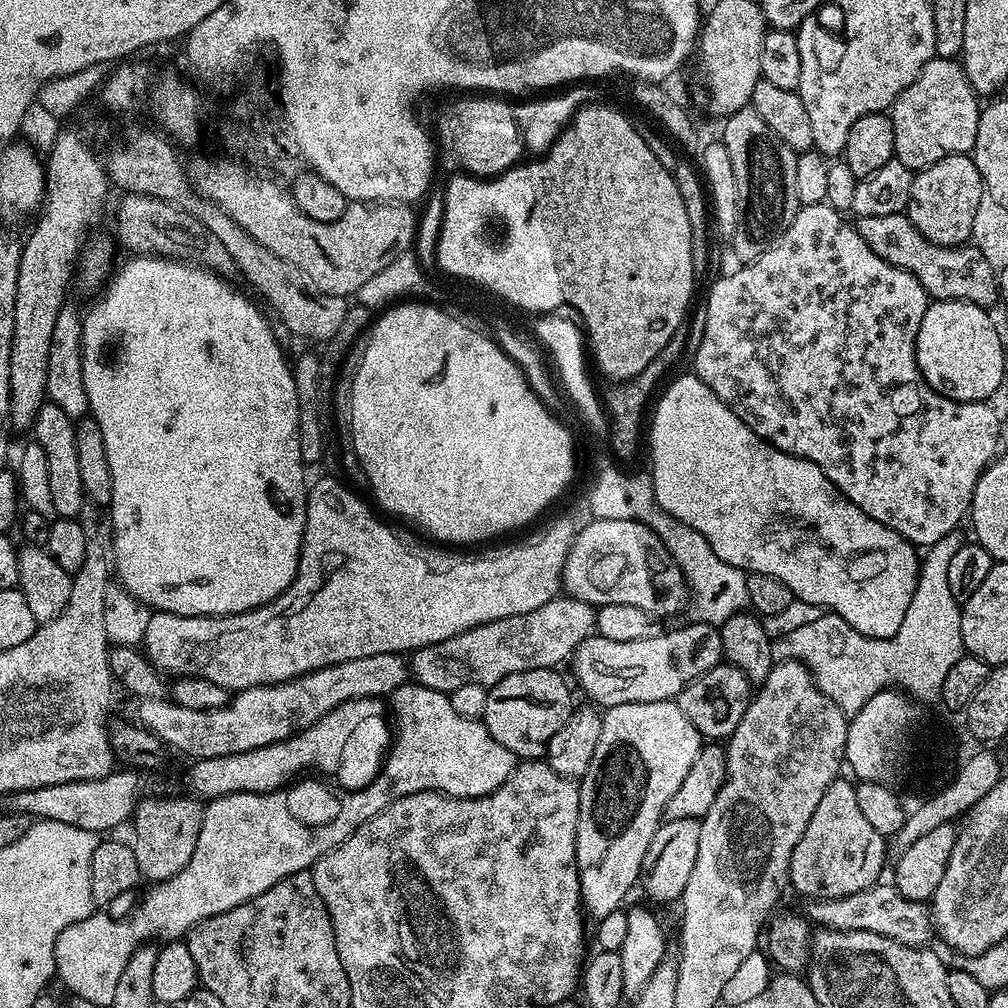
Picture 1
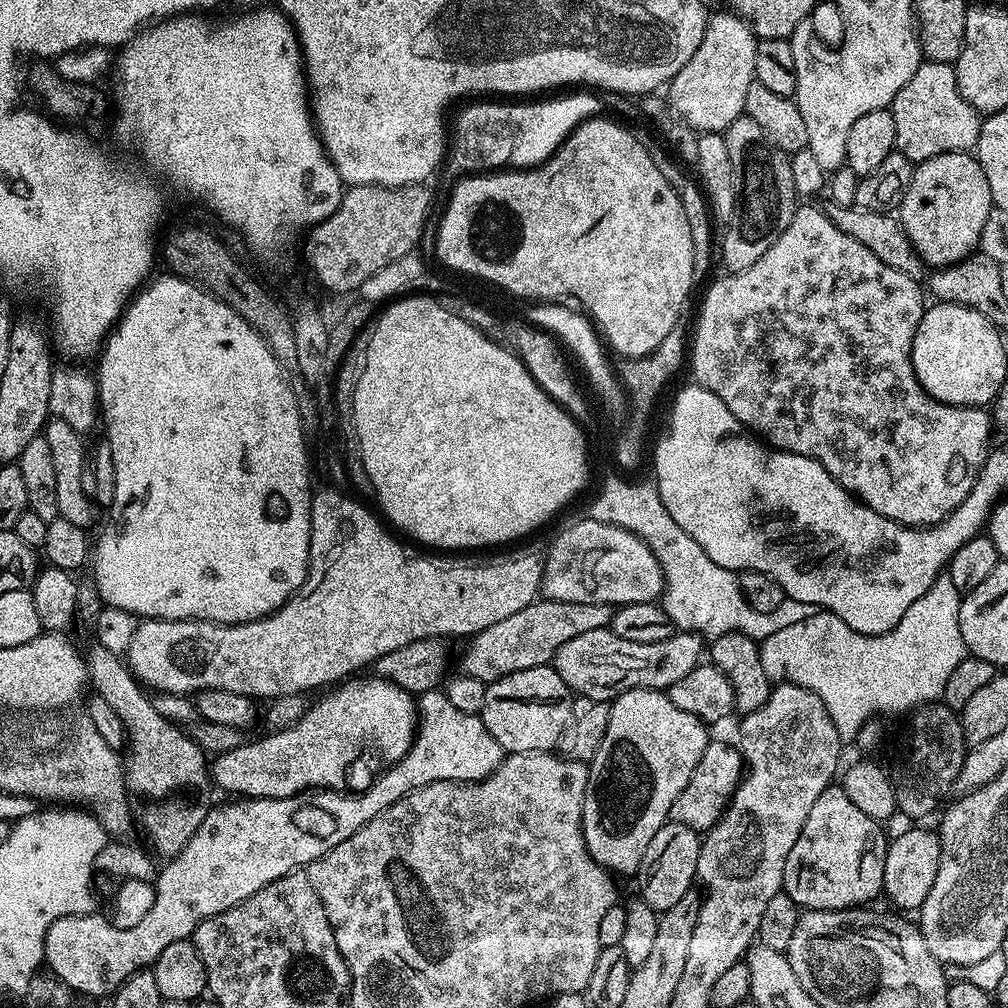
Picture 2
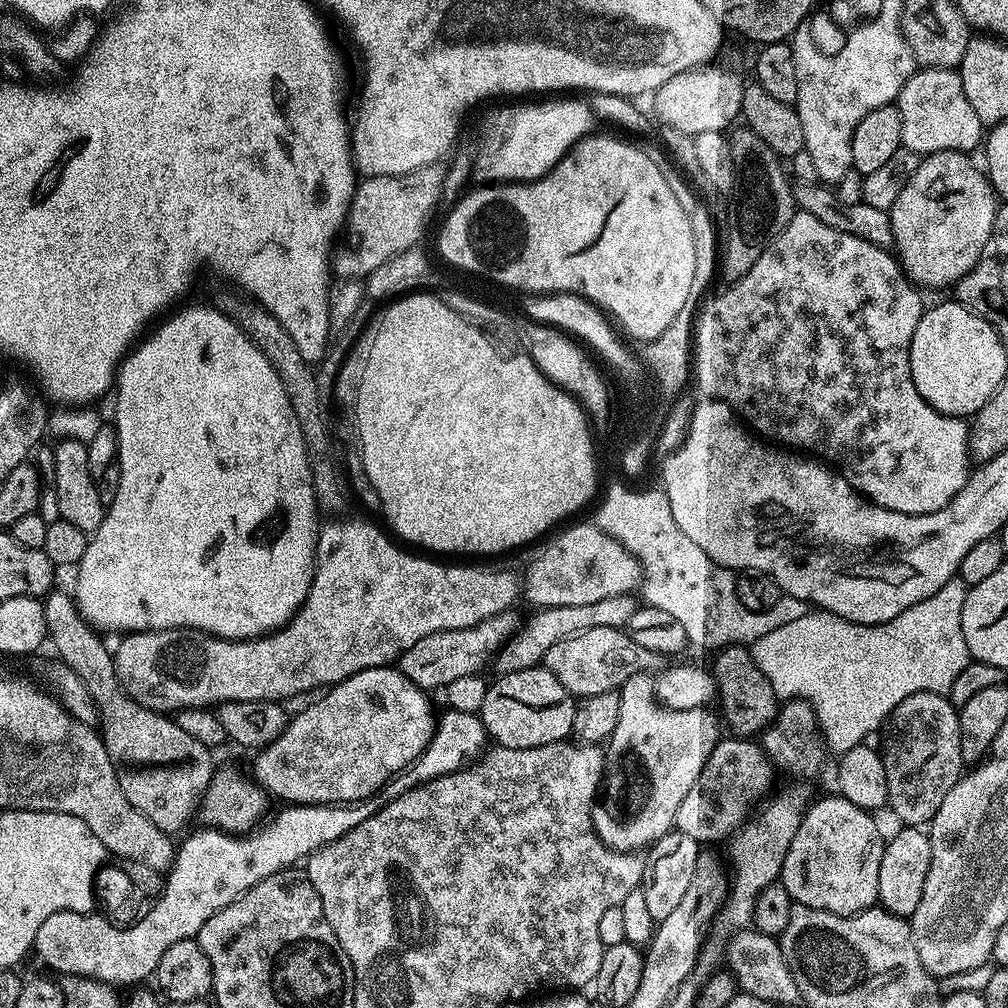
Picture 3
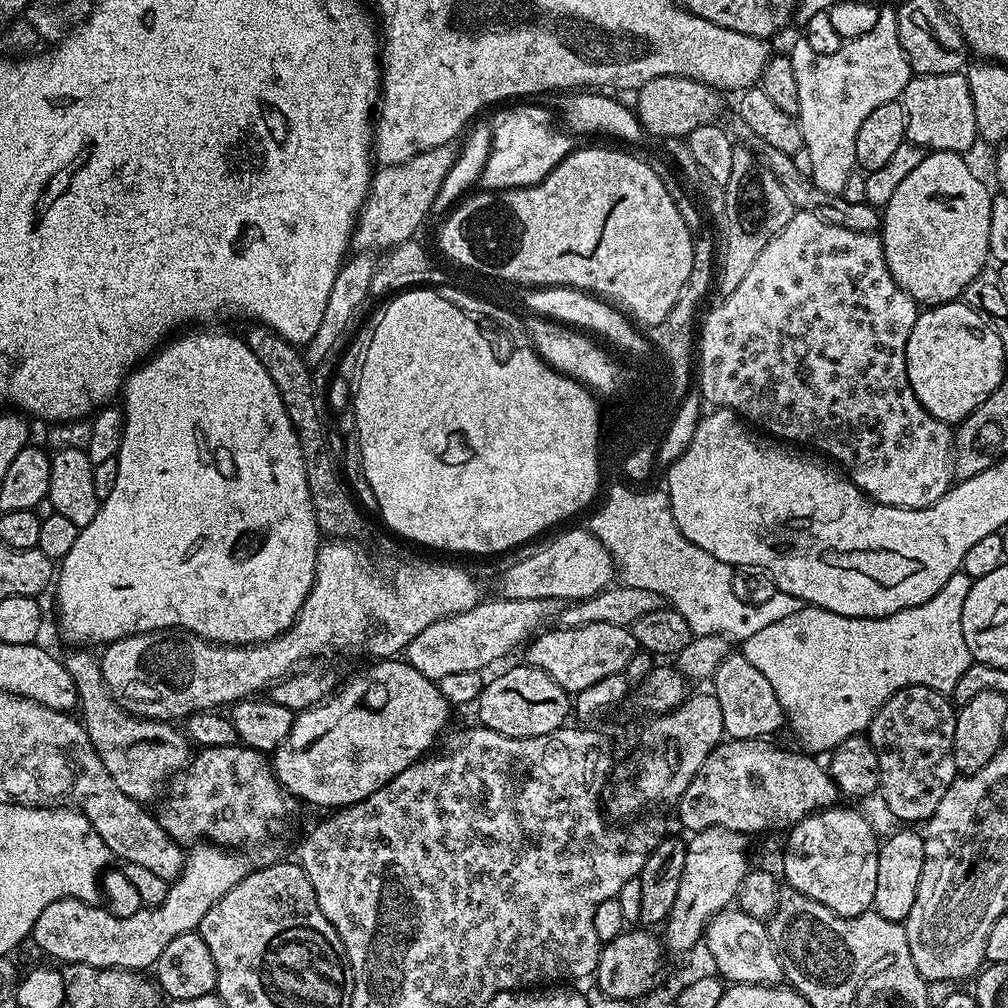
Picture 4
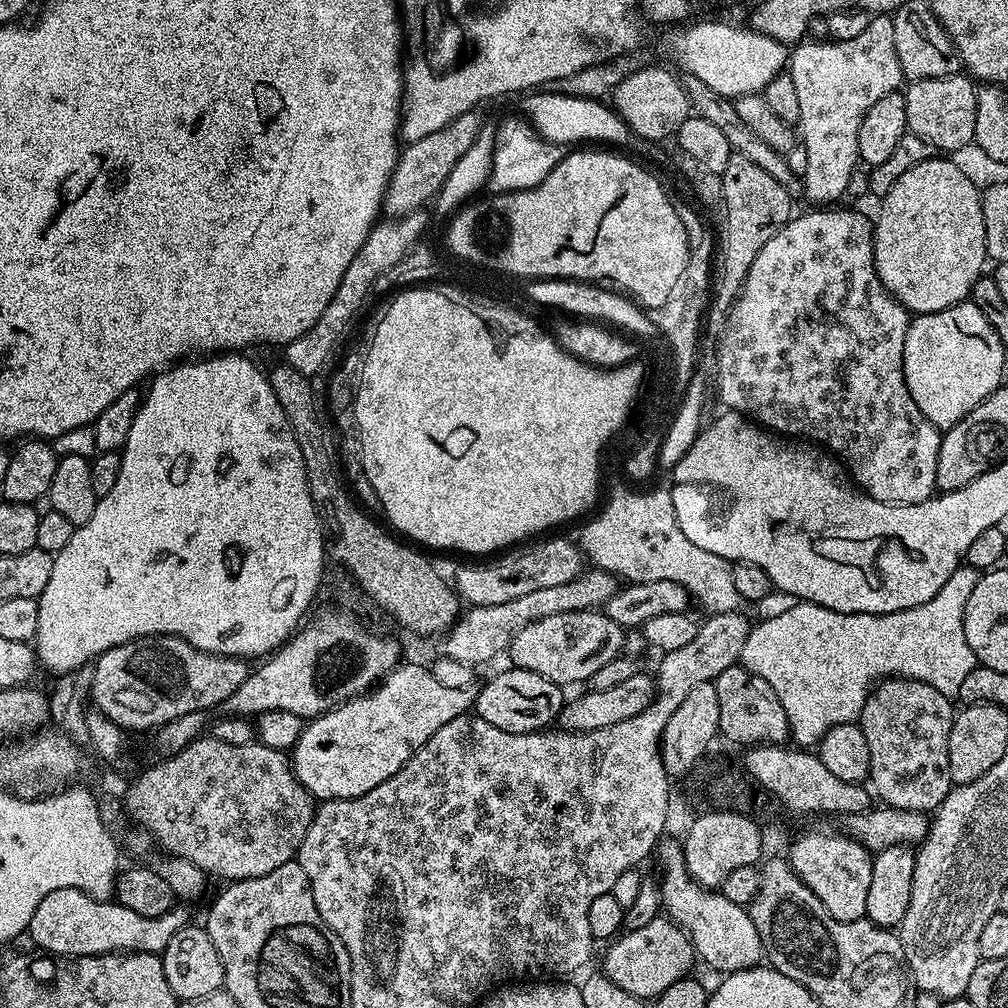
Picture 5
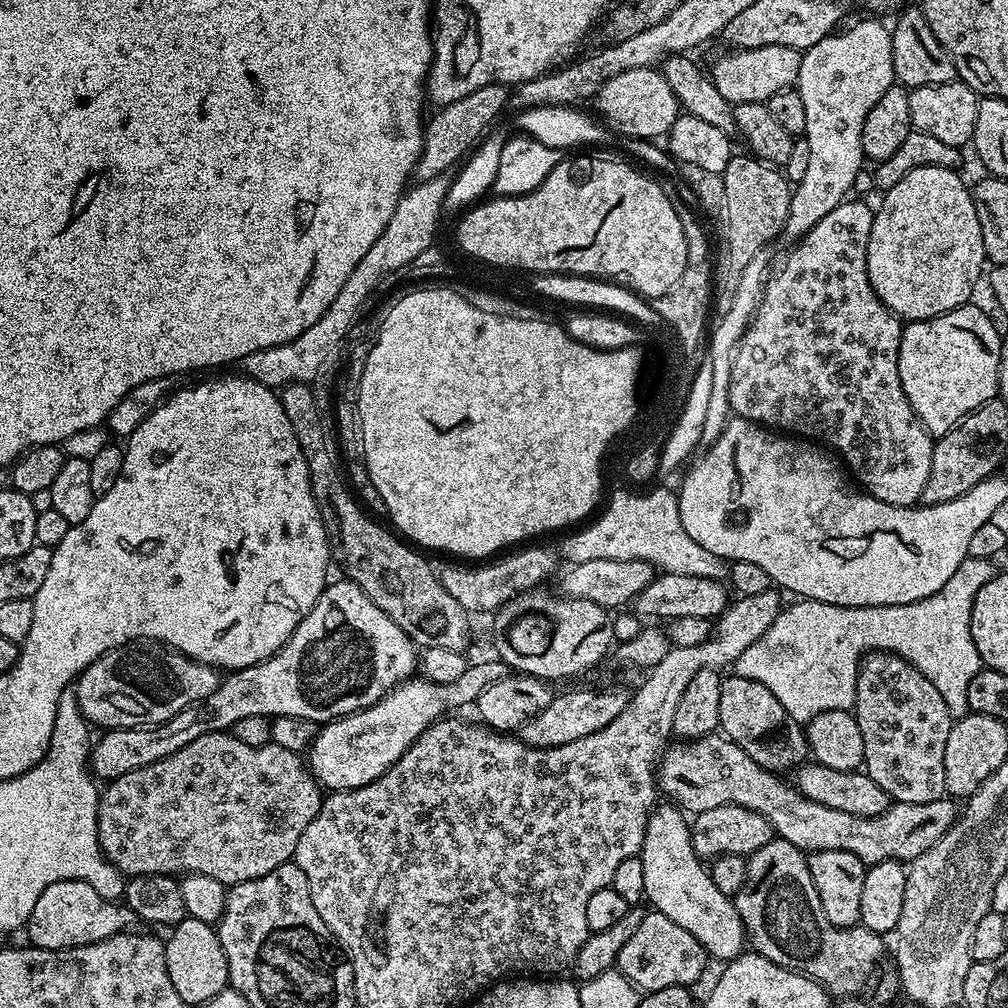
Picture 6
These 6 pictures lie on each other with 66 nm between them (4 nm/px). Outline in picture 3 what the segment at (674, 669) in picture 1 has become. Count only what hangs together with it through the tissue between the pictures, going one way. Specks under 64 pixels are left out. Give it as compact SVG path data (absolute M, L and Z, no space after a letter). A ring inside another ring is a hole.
M595 628L586 630L550 649L543 658L549 672L554 673L558 682L577 698L597 696L613 691L633 675L636 663L640 660L642 649L635 644L627 631L618 628Z

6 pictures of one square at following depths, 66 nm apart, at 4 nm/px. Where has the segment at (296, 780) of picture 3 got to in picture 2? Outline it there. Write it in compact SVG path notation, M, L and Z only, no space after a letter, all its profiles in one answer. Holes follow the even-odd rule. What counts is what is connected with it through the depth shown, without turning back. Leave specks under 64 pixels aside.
M352 678L335 687L329 696L309 707L297 724L273 731L273 736L264 736L261 740L242 742L228 752L219 753L210 764L210 780L224 792L233 792L236 798L254 800L277 800L287 796L299 796L309 790L340 790L345 786L344 775L348 772L348 763L356 756L360 744L373 740L380 747L388 762L401 760L412 745L412 737L418 727L418 704L413 693L399 688L389 680L371 678L360 680Z

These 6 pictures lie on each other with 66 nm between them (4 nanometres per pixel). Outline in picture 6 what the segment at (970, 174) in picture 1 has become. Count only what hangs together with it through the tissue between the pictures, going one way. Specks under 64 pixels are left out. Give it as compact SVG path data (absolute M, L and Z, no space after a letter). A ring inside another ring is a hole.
M922 166L910 170L902 182L883 193L884 201L875 209L870 226L870 242L866 246L866 270L874 294L901 321L928 320L960 308L973 299L976 283L981 283L986 268L982 226L972 201L969 185L956 168Z

